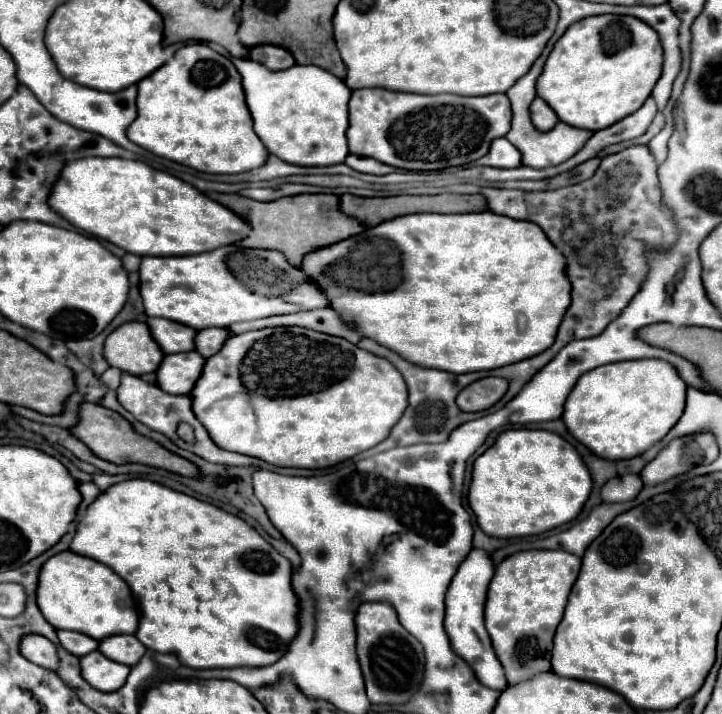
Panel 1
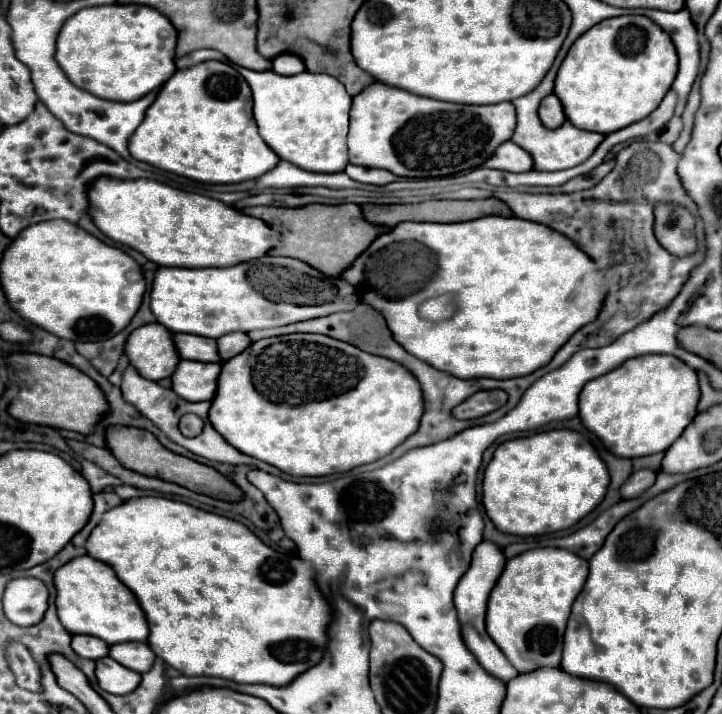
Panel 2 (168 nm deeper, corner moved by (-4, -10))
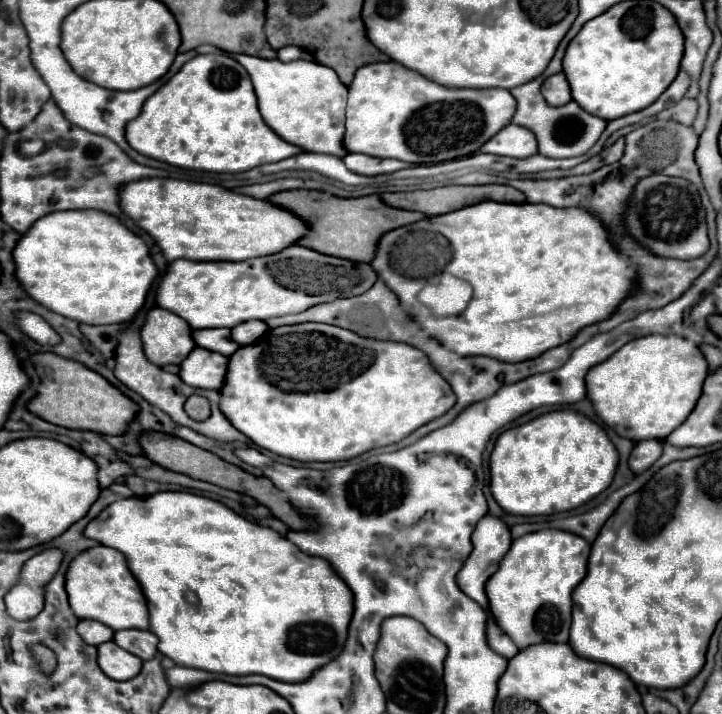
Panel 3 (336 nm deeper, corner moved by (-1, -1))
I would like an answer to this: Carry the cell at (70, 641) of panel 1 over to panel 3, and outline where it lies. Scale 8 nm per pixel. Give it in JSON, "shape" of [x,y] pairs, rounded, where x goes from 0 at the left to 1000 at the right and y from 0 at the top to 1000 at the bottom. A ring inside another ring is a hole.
{"shape":[[[111,870],[108,873],[108,889],[122,901],[122,903],[139,903],[139,901],[147,901],[147,898],[155,898],[158,892],[158,884],[155,881],[147,881],[147,875],[136,873],[136,870]]]}

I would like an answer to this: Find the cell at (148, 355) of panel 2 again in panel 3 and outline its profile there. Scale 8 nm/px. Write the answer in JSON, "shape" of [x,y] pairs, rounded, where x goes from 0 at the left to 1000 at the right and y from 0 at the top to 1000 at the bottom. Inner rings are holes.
{"shape":[[[222,430],[208,433],[194,461],[202,503],[219,514],[249,511],[271,486],[269,478],[263,478],[263,466],[263,455],[241,444],[241,438]]]}

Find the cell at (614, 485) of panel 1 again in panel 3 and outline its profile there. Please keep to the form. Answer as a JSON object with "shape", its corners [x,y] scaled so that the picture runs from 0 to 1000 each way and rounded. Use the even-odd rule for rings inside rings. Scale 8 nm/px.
{"shape":[[[909,615],[900,618],[889,618],[881,620],[881,626],[875,629],[875,637],[870,643],[870,651],[875,657],[878,665],[886,665],[889,660],[895,660],[911,640],[917,637],[917,623]]]}

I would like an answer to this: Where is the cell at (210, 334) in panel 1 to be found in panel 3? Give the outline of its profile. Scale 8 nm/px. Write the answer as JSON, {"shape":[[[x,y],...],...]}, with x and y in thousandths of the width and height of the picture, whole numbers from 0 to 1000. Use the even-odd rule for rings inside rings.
{"shape":[[[341,450],[321,461],[321,478],[327,478],[330,483],[346,483],[357,478],[368,466],[368,461],[371,458],[366,450]]]}

